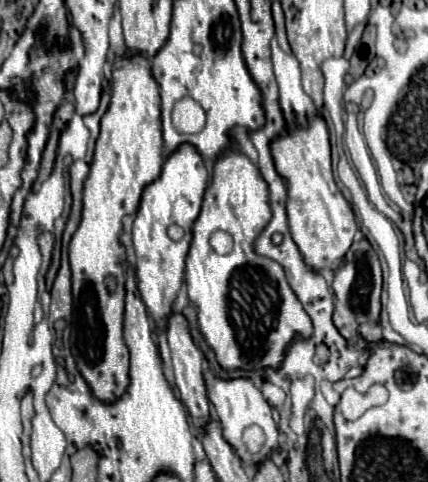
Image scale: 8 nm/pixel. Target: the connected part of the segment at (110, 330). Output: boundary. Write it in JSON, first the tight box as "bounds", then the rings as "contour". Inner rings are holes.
{"bounds":[69,50,163,402],"contour":[[[123,50],[121,56],[115,56],[113,76],[111,76],[111,102],[107,112],[101,118],[101,134],[95,146],[95,158],[91,164],[89,178],[85,182],[83,196],[83,218],[77,232],[69,244],[69,262],[73,274],[73,332],[71,332],[71,352],[79,366],[83,378],[87,378],[93,394],[99,400],[113,402],[119,398],[129,386],[129,350],[123,342],[123,300],[125,300],[125,246],[121,244],[123,224],[121,218],[125,214],[137,212],[143,186],[151,184],[163,166],[163,130],[161,130],[161,96],[159,84],[155,82],[149,66],[149,58],[145,54],[131,54]],[[105,278],[115,278],[117,286],[113,294],[105,288]]]}

